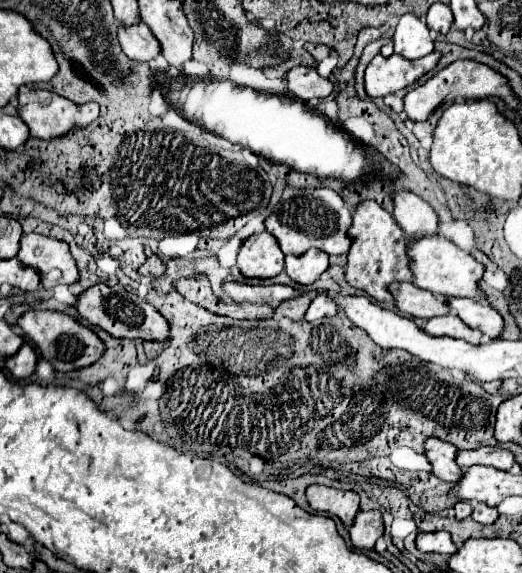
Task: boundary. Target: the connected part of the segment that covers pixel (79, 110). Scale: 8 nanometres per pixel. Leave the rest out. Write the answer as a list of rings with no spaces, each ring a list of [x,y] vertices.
[[[20,87],[18,91],[18,115],[20,119],[28,125],[30,135],[38,139],[56,139],[60,135],[66,135],[68,131],[74,129],[84,129],[88,127],[96,117],[98,117],[98,107],[96,103],[86,103],[86,105],[76,105],[56,93],[44,91],[44,89],[30,89],[30,87]]]

